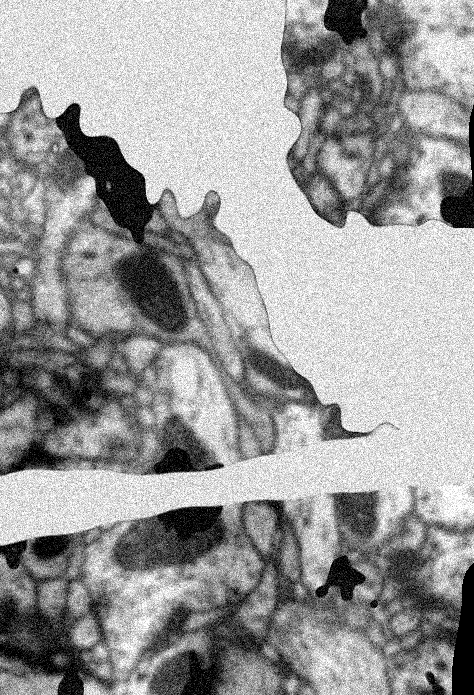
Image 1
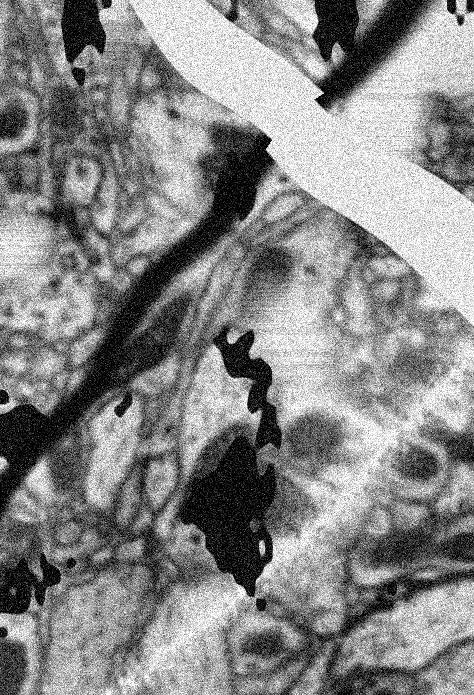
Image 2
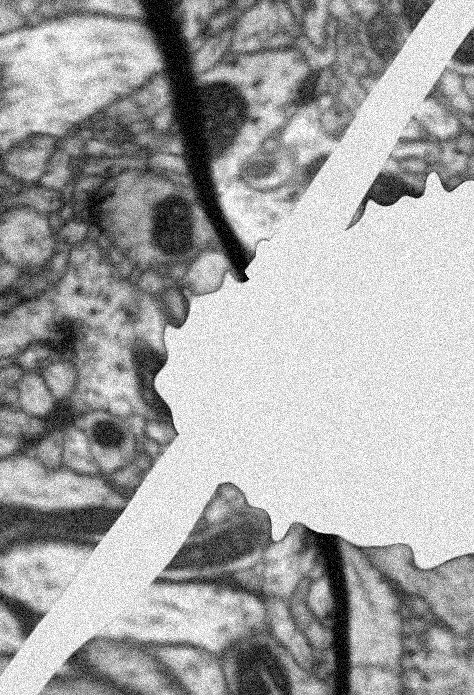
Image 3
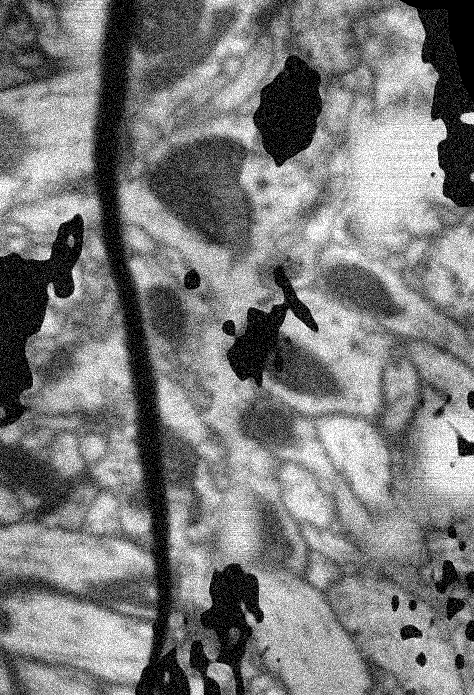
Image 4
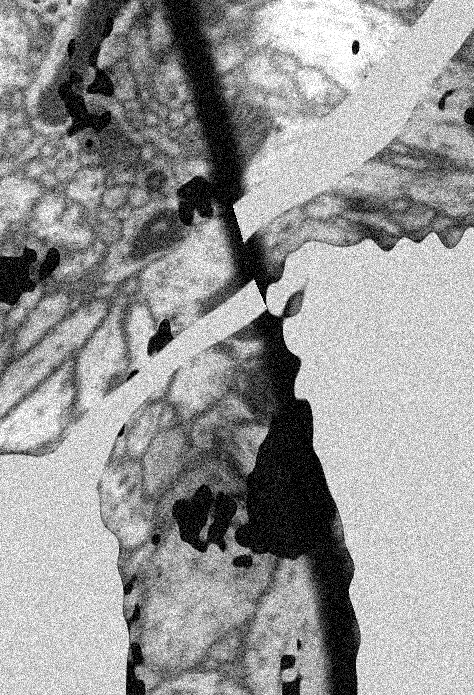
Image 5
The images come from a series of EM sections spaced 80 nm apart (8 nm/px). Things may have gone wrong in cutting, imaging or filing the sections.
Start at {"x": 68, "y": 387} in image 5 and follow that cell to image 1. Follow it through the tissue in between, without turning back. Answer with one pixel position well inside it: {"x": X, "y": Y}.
{"x": 445, "y": 493}

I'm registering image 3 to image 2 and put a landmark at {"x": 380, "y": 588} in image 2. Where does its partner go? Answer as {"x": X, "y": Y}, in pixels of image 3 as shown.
{"x": 236, "y": 574}

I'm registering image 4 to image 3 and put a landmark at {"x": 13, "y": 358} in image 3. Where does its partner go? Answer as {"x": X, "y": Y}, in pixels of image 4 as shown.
{"x": 54, "y": 426}

